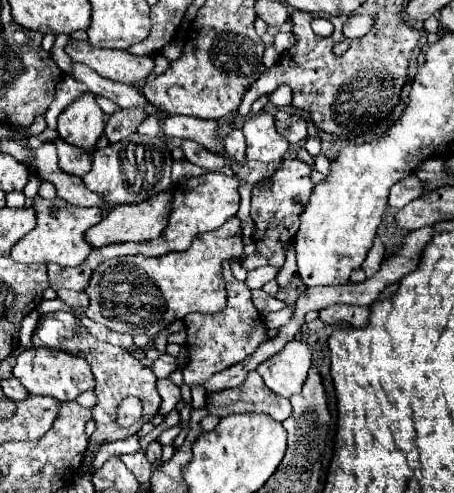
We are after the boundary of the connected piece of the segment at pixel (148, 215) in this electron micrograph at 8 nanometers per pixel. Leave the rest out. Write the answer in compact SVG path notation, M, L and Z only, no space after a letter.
M168 188L160 192L160 196L152 196L152 200L144 200L140 204L118 204L116 208L112 208L112 212L108 212L108 216L102 222L98 222L86 232L86 240L90 242L90 246L98 248L114 242L144 242L160 238L160 232L164 232L164 228L168 226L170 212L172 212L172 190Z

